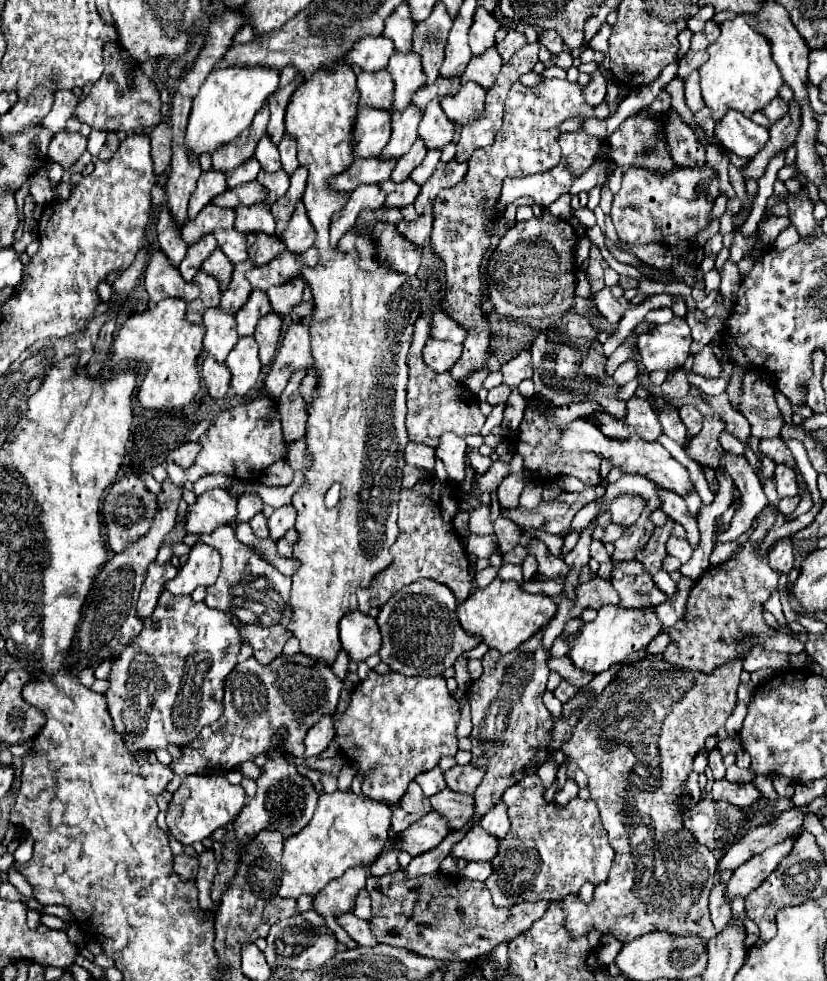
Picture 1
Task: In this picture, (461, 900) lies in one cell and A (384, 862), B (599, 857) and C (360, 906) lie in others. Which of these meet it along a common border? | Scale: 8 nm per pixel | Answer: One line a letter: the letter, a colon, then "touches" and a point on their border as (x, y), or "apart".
A: touches (384, 874)
B: touches (512, 905)
C: touches (370, 902)

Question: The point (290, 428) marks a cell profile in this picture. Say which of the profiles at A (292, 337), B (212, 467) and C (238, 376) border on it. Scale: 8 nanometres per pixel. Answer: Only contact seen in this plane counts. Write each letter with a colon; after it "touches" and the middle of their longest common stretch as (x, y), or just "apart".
A: touches (289, 378)
B: touches (283, 440)
C: apart

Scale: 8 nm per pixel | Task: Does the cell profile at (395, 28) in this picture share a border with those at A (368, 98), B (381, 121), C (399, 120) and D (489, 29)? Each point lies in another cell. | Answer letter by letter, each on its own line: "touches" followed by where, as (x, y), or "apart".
A: apart
B: apart
C: apart
D: apart

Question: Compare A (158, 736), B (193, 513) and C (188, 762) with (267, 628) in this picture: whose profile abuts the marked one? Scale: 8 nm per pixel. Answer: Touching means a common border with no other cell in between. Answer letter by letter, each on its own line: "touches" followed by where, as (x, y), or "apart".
A: touches (227, 617)
B: touches (215, 530)
C: touches (266, 663)

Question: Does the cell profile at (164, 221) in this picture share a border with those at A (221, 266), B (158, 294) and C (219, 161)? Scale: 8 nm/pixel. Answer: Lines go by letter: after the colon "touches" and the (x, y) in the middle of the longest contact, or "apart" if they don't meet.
A: apart
B: touches (167, 258)
C: apart

